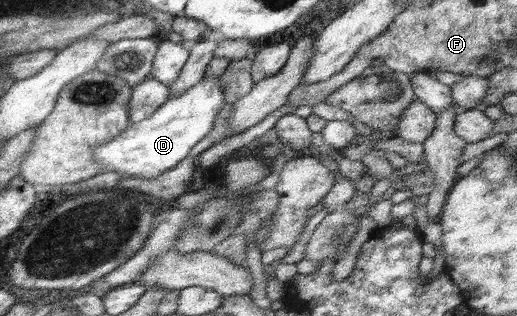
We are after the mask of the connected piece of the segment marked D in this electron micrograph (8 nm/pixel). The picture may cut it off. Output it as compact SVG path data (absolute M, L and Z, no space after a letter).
M203 77L196 86L169 98L153 115L128 125L120 136L98 148L96 162L103 171L116 171L125 178L151 179L176 167L210 133L217 115L226 104L221 80L222 77Z

